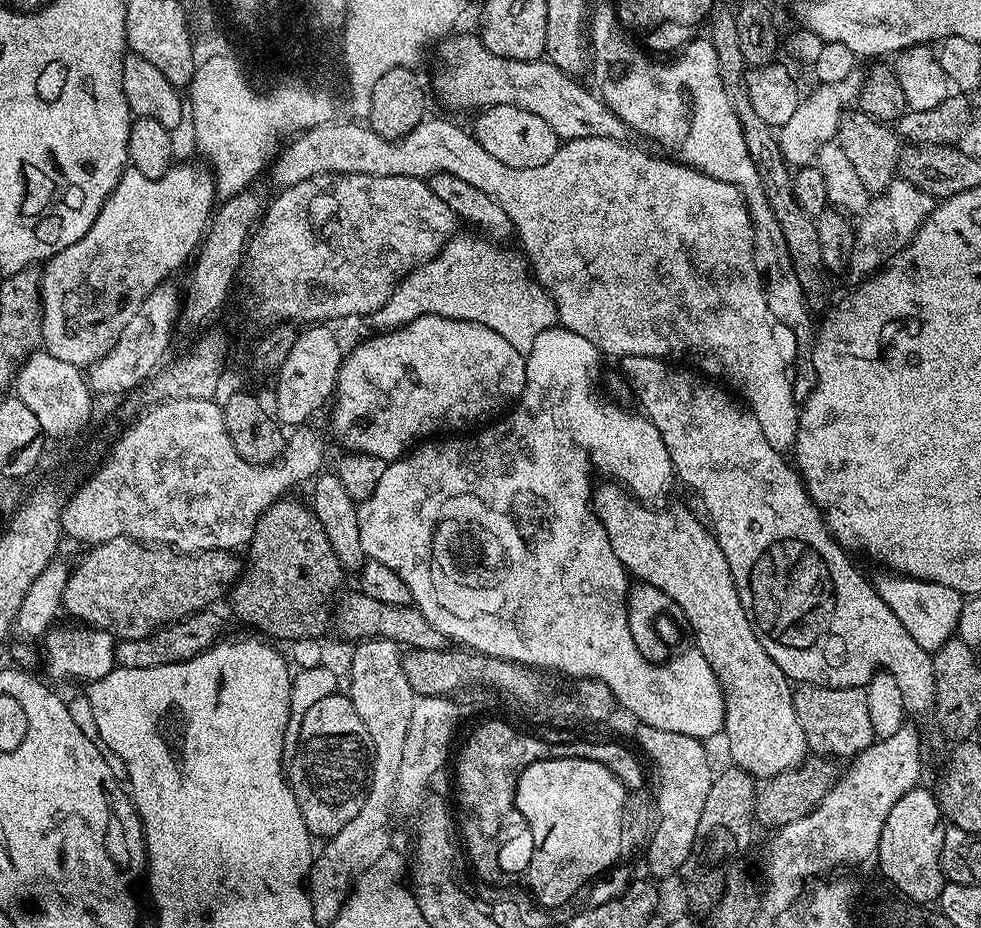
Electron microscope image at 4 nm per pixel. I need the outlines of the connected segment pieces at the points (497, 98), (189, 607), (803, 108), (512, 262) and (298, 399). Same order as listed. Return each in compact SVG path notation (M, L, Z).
M452 34L440 48L440 65L432 84L444 104L452 108L476 108L483 110L494 104L518 106L538 114L561 141L574 138L610 138L627 141L630 130L606 106L595 91L583 88L579 79L560 71L547 58L538 60L511 60L498 54L490 54L479 35L456 36Z
M125 536L89 547L85 552L88 553L74 564L66 582L63 611L68 611L73 621L111 632L117 641L146 638L146 634L162 626L205 611L212 606L208 604L214 603L220 595L221 599L231 589L242 572L241 557L239 560L236 557L239 555L232 552L177 552L174 548L139 544Z
M856 74L847 76L837 84L817 83L816 89L809 96L807 93L801 99L798 110L794 110L794 114L790 117L790 122L786 122L778 129L780 155L789 165L811 165L817 159L821 146L837 139L840 122L844 119L846 109L849 107L847 104L851 100L853 103L859 97L861 83L861 77Z
M453 236L433 260L403 276L386 298L386 306L370 318L370 324L376 327L373 329L403 328L423 316L469 320L490 326L514 350L526 354L542 330L557 327L554 302L532 275L527 259L519 251L502 252L498 249L501 247L472 236Z
M308 326L297 335L296 341L290 346L286 358L280 368L275 373L276 376L276 408L274 407L274 416L281 425L284 426L304 426L309 423L308 420L320 407L327 405L330 400L331 392L335 389L335 380L337 373L340 372L340 361L342 351L340 344L336 341L336 336L331 332L328 326Z

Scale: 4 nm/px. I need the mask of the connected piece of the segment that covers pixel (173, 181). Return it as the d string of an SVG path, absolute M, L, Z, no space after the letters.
M188 162L173 166L162 178L145 178L131 166L125 168L118 186L106 198L94 226L82 234L74 246L66 246L43 265L40 274L40 301L42 302L43 351L61 362L87 370L97 364L118 342L118 334L126 330L130 318L138 314L138 306L158 285L165 283L175 268L189 263L190 257L200 248L206 229L217 203L216 181L207 167L191 168Z

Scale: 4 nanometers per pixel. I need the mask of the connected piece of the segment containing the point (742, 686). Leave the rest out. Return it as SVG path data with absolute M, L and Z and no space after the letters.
M604 483L608 484L602 485L601 488L599 485L592 493L592 510L606 530L618 562L622 562L622 566L637 581L650 584L670 596L675 607L688 619L688 624L692 627L696 651L706 658L722 686L722 736L723 739L728 739L728 756L732 759L729 761L743 772L749 772L760 782L798 767L809 755L810 749L806 742L806 734L802 734L802 726L798 726L798 714L794 714L793 685L788 675L774 662L774 658L770 658L770 654L762 650L762 642L758 642L742 610L742 602L734 586L734 574L730 574L730 562L726 562L722 546L718 546L711 527L703 519L700 521L688 508L676 508L673 512L655 512L652 509L655 507L633 498L619 483Z

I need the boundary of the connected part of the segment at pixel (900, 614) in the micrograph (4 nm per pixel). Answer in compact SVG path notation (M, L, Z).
M881 572L877 578L873 579L873 587L890 610L894 611L894 616L898 618L902 626L905 626L906 632L918 646L933 652L946 643L950 637L955 635L958 624L958 618L961 617L961 606L964 601L963 593L953 590L942 583L930 583L925 580L918 580L912 577L895 576L890 572Z

